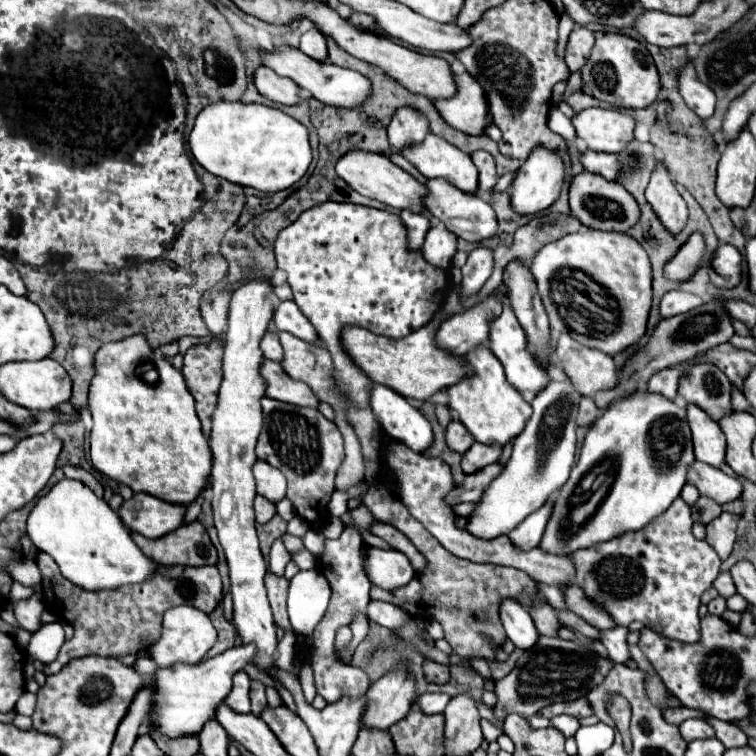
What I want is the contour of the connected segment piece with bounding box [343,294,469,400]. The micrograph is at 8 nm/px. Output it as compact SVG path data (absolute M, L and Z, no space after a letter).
M449 294L443 310L433 318L431 324L411 332L407 338L397 338L397 340L375 336L365 328L343 326L343 348L347 350L347 354L351 354L351 360L355 362L355 366L359 366L359 370L363 370L369 378L373 378L375 384L385 384L405 398L429 400L435 392L451 386L451 382L453 384L459 382L469 372L469 368L461 360L451 358L443 350L439 350L433 342L433 336L441 324L441 318L445 314L457 314L459 310L461 310L459 296Z

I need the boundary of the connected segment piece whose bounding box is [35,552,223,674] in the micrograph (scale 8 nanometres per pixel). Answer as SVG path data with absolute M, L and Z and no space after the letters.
M37 552L35 562L43 576L45 610L59 620L67 620L75 630L73 638L61 646L59 656L43 668L45 674L57 674L71 658L83 658L91 654L117 658L125 654L135 654L139 648L149 648L159 640L165 610L181 604L191 604L209 614L221 600L223 592L217 566L191 568L159 564L159 570L151 578L147 578L147 582L127 584L115 590L87 592L79 590L79 586L61 576L57 564L49 554Z

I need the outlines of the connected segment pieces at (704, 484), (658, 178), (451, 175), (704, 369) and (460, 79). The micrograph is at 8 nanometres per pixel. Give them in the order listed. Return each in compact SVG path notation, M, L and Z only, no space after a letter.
M697 460L687 470L687 482L697 486L701 496L707 496L717 504L737 500L741 494L741 484L737 478L731 478L723 474L719 468L707 466Z
M663 160L657 162L645 196L653 206L655 214L659 216L659 220L663 222L663 226L673 234L677 234L687 222L687 204L681 198L679 190L675 188L675 182L671 180Z
M427 134L423 142L405 146L403 156L425 178L445 178L463 192L477 190L477 168L471 162L471 156L437 134Z
M699 364L679 380L679 396L705 410L713 420L733 414L731 382L713 364Z
M457 74L455 82L457 82L457 94L453 98L447 98L447 100L437 100L435 108L447 120L447 124L453 126L455 130L461 130L461 132L471 134L471 136L485 134L485 128L491 124L491 114L487 114L489 106L487 106L487 98L483 94L483 88L469 74Z

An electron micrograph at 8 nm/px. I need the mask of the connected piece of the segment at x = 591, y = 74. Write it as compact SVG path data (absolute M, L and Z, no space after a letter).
M605 33L597 36L591 58L581 70L585 92L597 100L609 102L617 108L647 108L659 94L659 72L645 44L621 33Z

